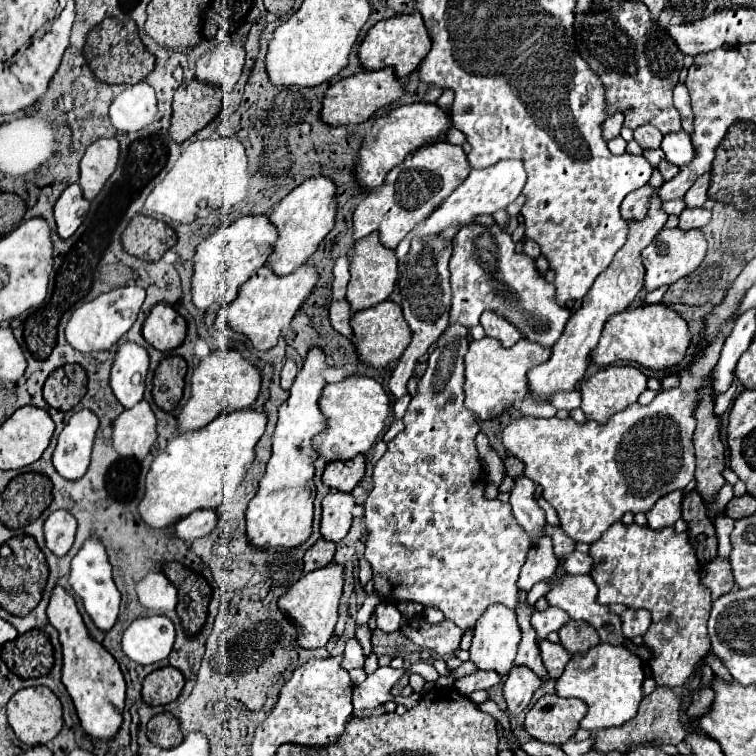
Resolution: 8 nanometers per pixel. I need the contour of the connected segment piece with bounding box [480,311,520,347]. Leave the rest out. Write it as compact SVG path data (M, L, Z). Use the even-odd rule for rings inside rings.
M492 311L482 313L480 325L484 327L484 331L486 331L488 337L498 339L504 347L512 347L512 345L520 339L520 331L518 331L514 325L510 325L508 321L500 319L500 317L498 317L496 313L492 313Z

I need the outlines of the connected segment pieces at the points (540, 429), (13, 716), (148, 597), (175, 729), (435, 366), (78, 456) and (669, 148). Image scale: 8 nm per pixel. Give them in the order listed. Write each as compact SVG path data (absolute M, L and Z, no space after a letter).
M734 319L726 321L722 331L710 341L706 353L698 357L696 365L690 371L682 373L682 383L676 389L660 391L650 405L628 405L624 411L612 415L606 423L586 421L576 423L572 417L568 419L536 419L536 417L522 417L504 429L504 445L506 449L524 461L526 477L532 479L542 487L544 499L556 509L560 517L560 527L568 537L580 543L592 545L602 537L602 533L622 519L624 513L648 513L654 503L672 491L684 491L686 485L694 479L696 461L694 461L694 447L692 447L692 433L696 421L692 417L692 409L698 401L698 385L707 377L720 357L720 349L724 339L730 335Z
M26 687L8 701L8 723L26 745L44 745L54 739L62 721L62 703L48 687Z
M162 571L150 573L148 577L144 577L136 585L136 591L138 591L138 599L144 607L156 609L158 613L176 611L178 589L174 585L170 585L170 579Z
M158 713L148 723L148 739L158 747L176 747L184 739L184 733L178 719L170 713Z
M450 325L442 337L438 339L436 343L436 349L430 353L428 357L428 369L426 373L422 375L422 379L418 381L418 389L416 389L416 395L412 397L408 409L406 409L406 415L404 415L404 425L406 429L388 443L388 451L382 455L382 459L376 463L374 467L374 487L364 503L364 523L366 523L366 531L368 531L368 537L364 541L364 557L366 561L370 563L372 567L372 581L374 581L374 591L386 599L386 601L414 601L414 603L420 603L424 607L436 607L444 613L446 619L454 621L464 633L474 629L474 623L476 619L484 613L484 609L492 603L504 603L506 607L514 609L516 603L518 603L518 597L516 597L516 581L518 581L518 575L520 575L520 569L526 561L526 555L532 547L526 531L522 531L512 513L510 513L510 505L508 503L502 503L500 499L488 499L484 495L484 489L486 489L486 473L484 473L484 467L480 463L480 457L478 457L478 449L476 449L476 435L480 433L480 425L478 421L474 419L474 415L464 407L464 391L462 391L462 385L464 385L464 363L462 363L462 357L468 349L468 329L462 327L462 325Z
M82 409L70 417L66 427L58 437L58 445L52 455L56 471L64 479L80 479L88 465L94 443L94 433L98 429L98 417L90 409Z
M686 131L666 135L662 139L662 151L666 153L666 161L676 163L676 165L686 165L696 157L694 145L692 145L690 135Z

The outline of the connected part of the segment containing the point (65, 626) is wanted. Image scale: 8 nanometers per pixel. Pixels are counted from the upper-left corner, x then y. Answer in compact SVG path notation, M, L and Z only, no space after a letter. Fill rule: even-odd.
M62 587L54 589L46 613L50 623L60 633L60 643L64 649L62 683L66 685L74 701L84 733L100 741L112 741L122 727L122 721L124 721L122 711L124 711L124 699L126 699L126 681L118 661L96 639L90 637L74 597L70 597Z

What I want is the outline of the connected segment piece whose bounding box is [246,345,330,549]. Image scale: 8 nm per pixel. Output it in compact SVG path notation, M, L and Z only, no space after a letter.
M322 347L308 349L304 367L300 369L288 401L280 407L280 417L272 437L272 457L260 481L258 493L246 509L248 541L260 549L264 547L294 547L304 543L312 531L312 503L316 495L314 463L320 457L314 437L326 429L326 415L318 409L318 399L326 385L324 371L328 369L328 355Z

